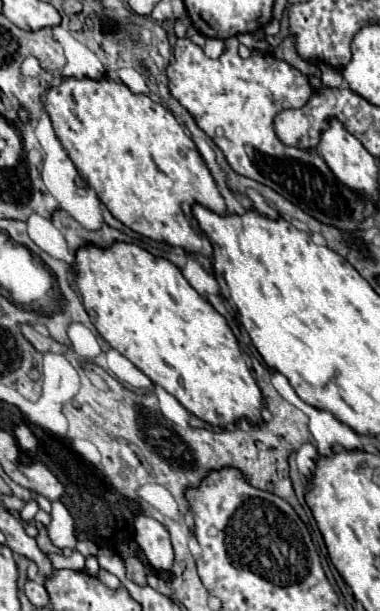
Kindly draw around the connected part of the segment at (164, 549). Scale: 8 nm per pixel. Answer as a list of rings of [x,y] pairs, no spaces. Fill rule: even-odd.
[[[139,514],[134,519],[134,529],[136,529],[136,541],[144,551],[150,567],[156,571],[170,569],[174,561],[174,551],[170,545],[170,535],[164,529],[164,525],[152,517]]]

